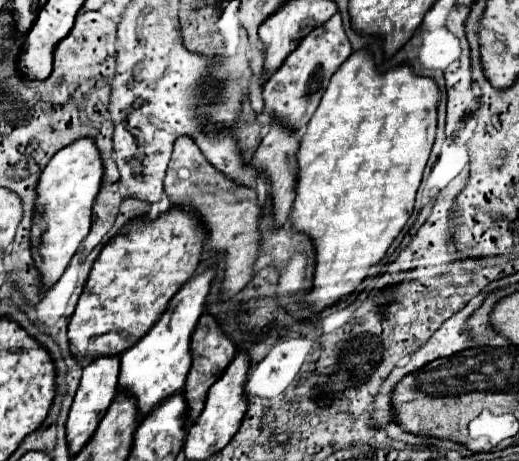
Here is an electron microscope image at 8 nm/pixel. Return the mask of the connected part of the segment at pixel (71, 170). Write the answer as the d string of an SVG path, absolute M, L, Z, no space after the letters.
M76 140L62 152L56 152L48 166L42 170L36 186L36 204L30 228L32 258L40 274L42 290L52 288L60 280L80 242L88 236L90 212L98 196L100 182L102 160L98 156L98 148L94 148L94 140Z

